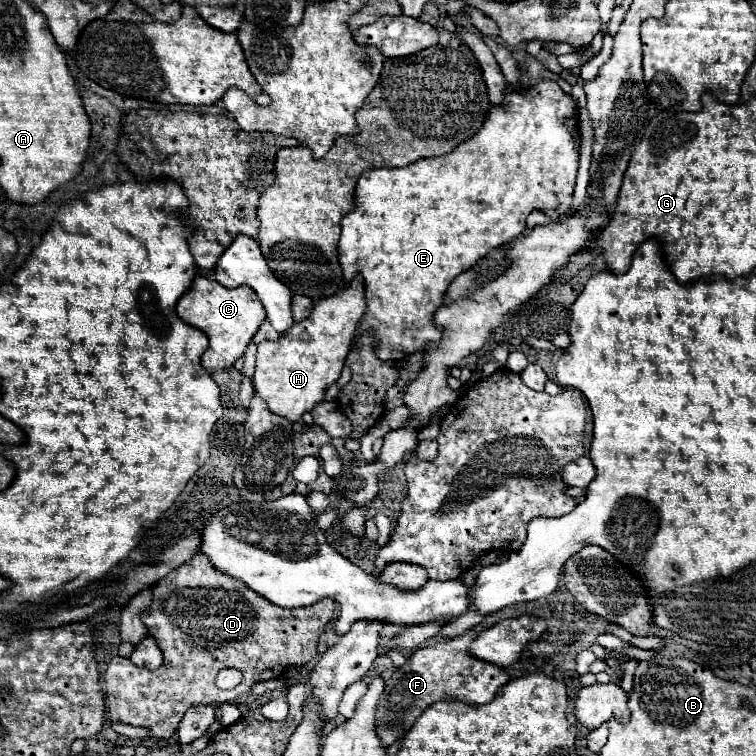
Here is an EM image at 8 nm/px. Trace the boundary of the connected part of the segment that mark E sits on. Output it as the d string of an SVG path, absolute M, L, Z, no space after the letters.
M543 78L529 88L507 86L503 102L489 108L477 136L461 142L457 150L437 158L421 158L403 168L371 168L359 176L353 210L341 220L339 262L345 282L357 272L363 274L367 312L359 330L375 330L381 360L403 360L413 352L421 352L427 340L437 342L441 332L433 326L433 314L453 278L475 266L489 250L523 236L529 212L543 210L549 218L569 212L579 166L579 144L575 100L555 80Z

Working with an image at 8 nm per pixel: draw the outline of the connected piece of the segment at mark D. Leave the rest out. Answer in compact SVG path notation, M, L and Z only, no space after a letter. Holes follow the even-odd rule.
M205 554L193 556L187 564L173 570L165 578L161 578L153 586L153 602L141 616L149 634L157 640L165 662L157 670L143 670L135 666L127 656L113 656L107 672L105 672L105 692L109 702L109 720L123 722L129 726L147 726L151 728L151 736L169 738L175 734L183 714L189 704L227 704L239 698L241 694L249 694L249 690L263 680L271 680L281 676L289 666L303 666L317 654L317 640L325 628L325 624L335 614L333 600L321 600L315 606L305 608L281 608L261 598L255 590L249 590L241 580L229 578L229 574L221 574L213 570L213 564ZM221 668L235 668L243 674L243 682L235 686L235 690L219 690L215 684L215 676Z

